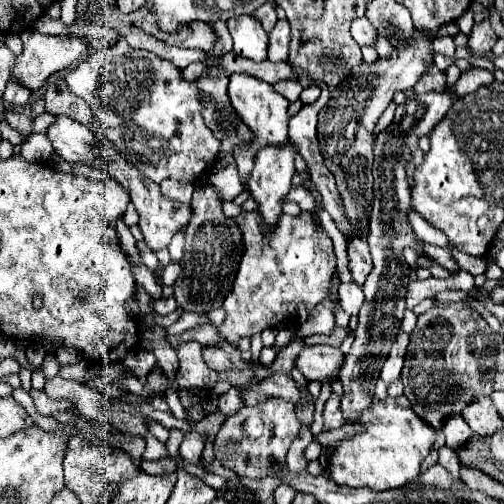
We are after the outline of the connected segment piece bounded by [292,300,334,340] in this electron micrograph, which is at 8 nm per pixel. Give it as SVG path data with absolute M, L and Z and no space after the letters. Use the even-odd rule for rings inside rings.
M324 300L320 302L314 310L312 316L306 318L306 322L302 322L302 326L296 328L292 340L304 340L310 334L328 334L334 328L334 314L332 314L334 302L332 300Z

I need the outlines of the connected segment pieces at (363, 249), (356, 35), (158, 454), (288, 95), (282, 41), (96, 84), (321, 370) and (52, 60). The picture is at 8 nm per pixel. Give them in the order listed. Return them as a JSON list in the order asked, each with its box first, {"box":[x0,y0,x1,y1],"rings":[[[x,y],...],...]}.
[{"box":[348,238,372,284],"rings":[[[354,238],[354,242],[348,244],[348,260],[350,260],[350,272],[352,272],[354,282],[364,284],[372,270],[370,250],[364,238]]]},{"box":[350,18,376,46],"rings":[[[354,18],[350,32],[352,32],[352,38],[356,40],[358,46],[374,46],[376,30],[368,18]]]},{"box":[142,435,168,460],"rings":[[[146,435],[146,448],[142,455],[142,460],[158,460],[168,456],[165,444],[159,442],[154,436]]]},{"box":[274,80,302,102],"rings":[[[280,80],[274,84],[276,92],[280,92],[288,102],[294,102],[300,98],[300,92],[302,92],[302,86],[298,80]]]},{"box":[268,20,290,62],"rings":[[[278,20],[274,30],[270,32],[268,60],[270,62],[286,62],[288,46],[290,46],[290,24],[288,24],[288,20]]]},{"box":[64,38,220,184],"rings":[[[120,38],[112,48],[100,50],[82,60],[72,72],[66,74],[64,80],[70,86],[70,92],[78,94],[92,108],[94,122],[106,132],[106,138],[118,150],[122,150],[128,162],[134,164],[150,180],[158,184],[166,178],[194,182],[196,178],[200,178],[198,174],[214,166],[220,140],[212,136],[210,128],[200,116],[202,96],[198,94],[196,84],[180,80],[180,70],[172,62],[162,60],[148,50],[136,50],[128,46],[124,38]]]},{"box":[296,346,344,382],"rings":[[[304,346],[296,356],[296,368],[306,380],[326,382],[340,368],[344,356],[334,346]]]},{"box":[12,28,88,90],"rings":[[[28,28],[26,32],[20,34],[22,42],[24,42],[24,52],[16,58],[16,66],[12,70],[12,78],[18,80],[20,84],[28,86],[30,90],[38,90],[52,74],[62,72],[74,64],[78,64],[82,60],[82,56],[88,52],[88,44],[82,42],[80,38],[72,38],[72,36],[46,36],[40,34],[32,28]]]}]

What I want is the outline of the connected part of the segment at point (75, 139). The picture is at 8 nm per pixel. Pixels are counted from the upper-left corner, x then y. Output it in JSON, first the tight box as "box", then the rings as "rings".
{"box":[46,116,102,164],"rings":[[[56,116],[56,122],[46,134],[52,142],[52,148],[70,164],[94,164],[102,158],[100,148],[96,154],[92,132],[68,116]]]}

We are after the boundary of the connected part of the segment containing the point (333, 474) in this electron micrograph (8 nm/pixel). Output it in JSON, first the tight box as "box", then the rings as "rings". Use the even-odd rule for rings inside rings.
{"box":[324,396,436,492],"rings":[[[374,396],[370,408],[354,422],[362,424],[366,430],[332,446],[324,472],[326,478],[350,488],[382,492],[404,486],[420,474],[420,462],[430,454],[436,432],[414,414],[406,396],[388,396],[386,400]]]}

